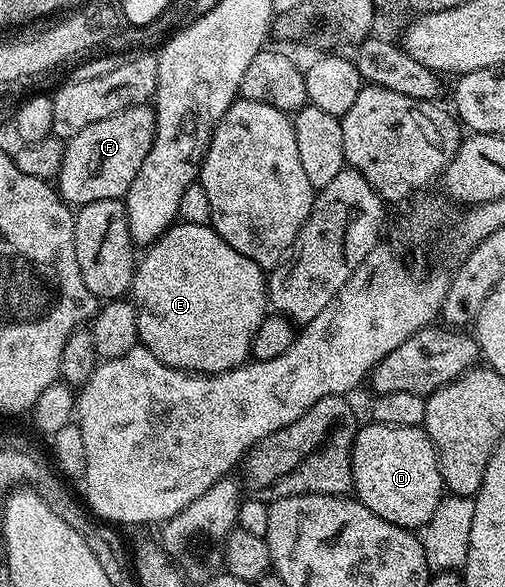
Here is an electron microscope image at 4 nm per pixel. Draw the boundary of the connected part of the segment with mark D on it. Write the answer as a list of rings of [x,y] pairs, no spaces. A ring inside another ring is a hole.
[[[367,423],[355,435],[351,448],[351,483],[354,496],[373,515],[385,519],[389,523],[399,525],[403,529],[418,530],[427,524],[429,515],[437,511],[437,503],[445,495],[443,476],[439,470],[439,460],[435,454],[433,443],[427,437],[426,429],[420,427],[389,427]]]

